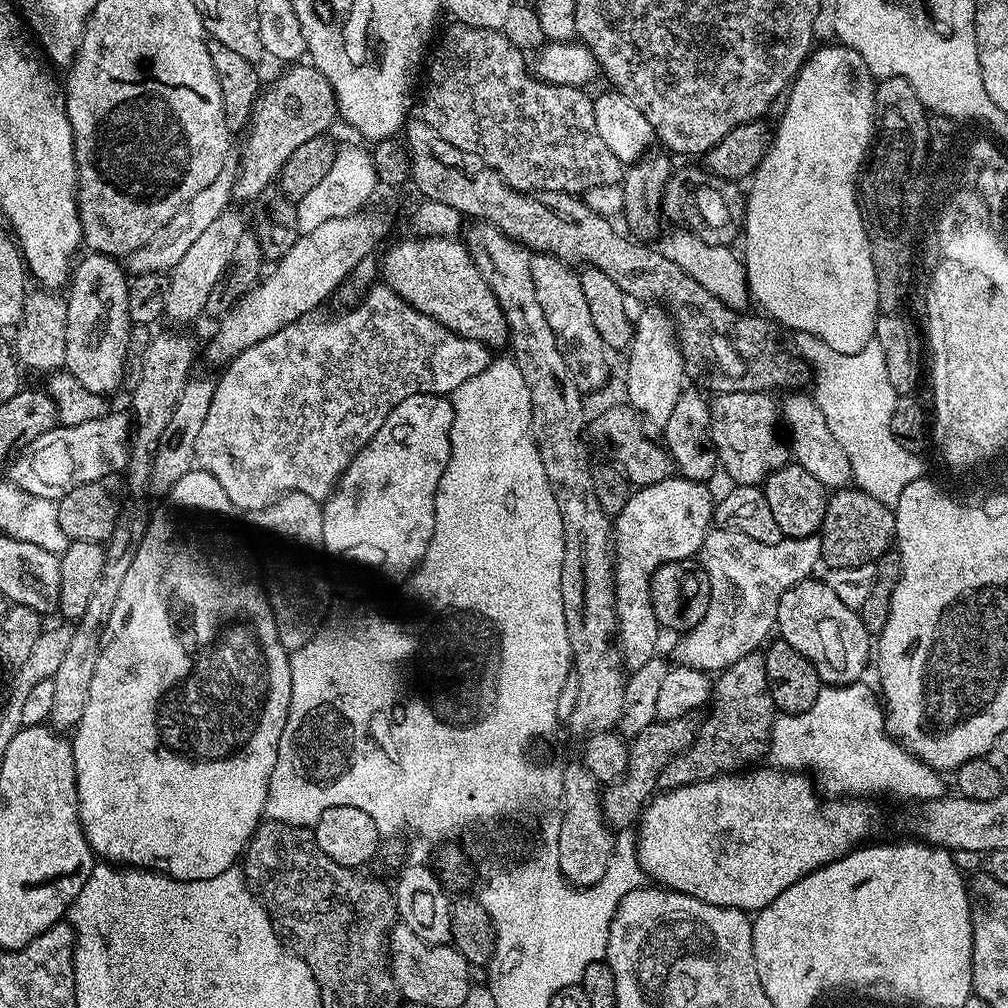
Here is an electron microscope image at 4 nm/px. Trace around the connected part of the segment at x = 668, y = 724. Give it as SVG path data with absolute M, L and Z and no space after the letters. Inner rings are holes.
M695 715L683 716L677 720L655 720L646 730L631 737L628 750L628 771L616 783L607 785L602 792L604 818L613 830L628 830L639 821L645 804L651 801L660 783L662 770L678 753L684 752L696 740L701 721Z

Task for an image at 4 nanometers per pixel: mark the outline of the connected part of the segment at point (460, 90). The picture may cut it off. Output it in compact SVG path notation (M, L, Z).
M459 22L452 24L453 28L448 28L439 37L434 51L430 56L430 63L426 68L426 80L428 76L428 89L424 92L424 112L422 119L432 127L436 135L442 137L450 146L462 150L468 156L475 158L479 163L485 164L506 181L506 183L519 192L571 192L573 194L583 194L588 188L602 186L603 184L620 184L622 180L622 161L614 158L610 154L606 142L598 138L598 130L594 126L594 106L592 105L593 97L587 96L583 87L575 88L565 84L547 84L545 80L537 80L535 75L524 65L525 53L520 51L511 44L504 36L503 31L494 29L480 29L472 25L466 25Z

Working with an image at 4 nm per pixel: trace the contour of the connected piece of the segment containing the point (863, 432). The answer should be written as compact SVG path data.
M815 338L807 343L804 356L816 371L814 399L826 417L830 434L838 438L842 450L846 450L846 458L850 458L855 487L870 494L870 498L878 498L878 502L895 506L898 498L902 498L902 490L906 490L910 482L921 479L925 472L921 457L902 450L898 438L894 438L894 430L890 430L890 418L898 397L886 375L882 346L873 342L858 350L858 354L838 354L838 350Z

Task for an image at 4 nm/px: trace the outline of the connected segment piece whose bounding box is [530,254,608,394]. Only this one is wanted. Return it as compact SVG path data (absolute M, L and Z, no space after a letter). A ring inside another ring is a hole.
M533 255L530 262L530 274L534 274L534 291L538 293L538 302L542 305L542 314L554 330L554 338L566 358L566 366L574 378L581 394L596 392L608 380L608 360L602 338L590 318L586 298L582 294L580 272L565 260L557 256Z

